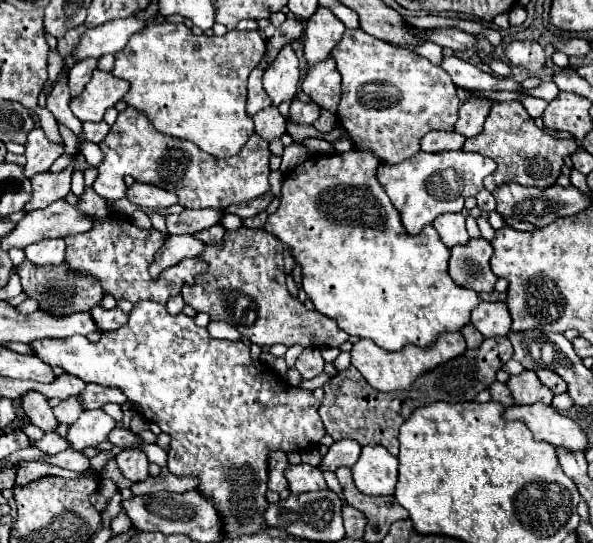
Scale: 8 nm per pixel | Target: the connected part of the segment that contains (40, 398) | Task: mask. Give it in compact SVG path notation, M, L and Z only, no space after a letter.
M28 392L24 396L24 410L26 410L30 422L34 426L42 428L44 432L54 432L60 426L46 396L40 392Z

